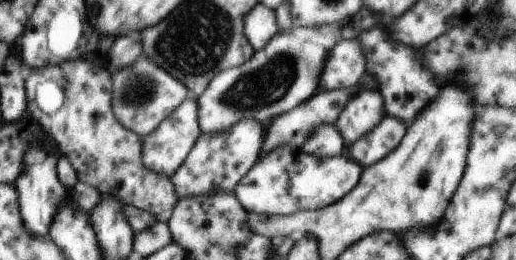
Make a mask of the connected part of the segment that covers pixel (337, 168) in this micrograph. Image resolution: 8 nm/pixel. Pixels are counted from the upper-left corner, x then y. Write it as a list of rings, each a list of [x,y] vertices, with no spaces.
[[[280,147],[267,156],[259,158],[234,188],[234,193],[249,213],[293,214],[299,210],[325,208],[329,204],[341,200],[347,192],[351,192],[355,188],[355,184],[359,182],[359,176],[361,176],[359,164],[347,154],[320,159],[315,155],[305,154],[301,149]]]

